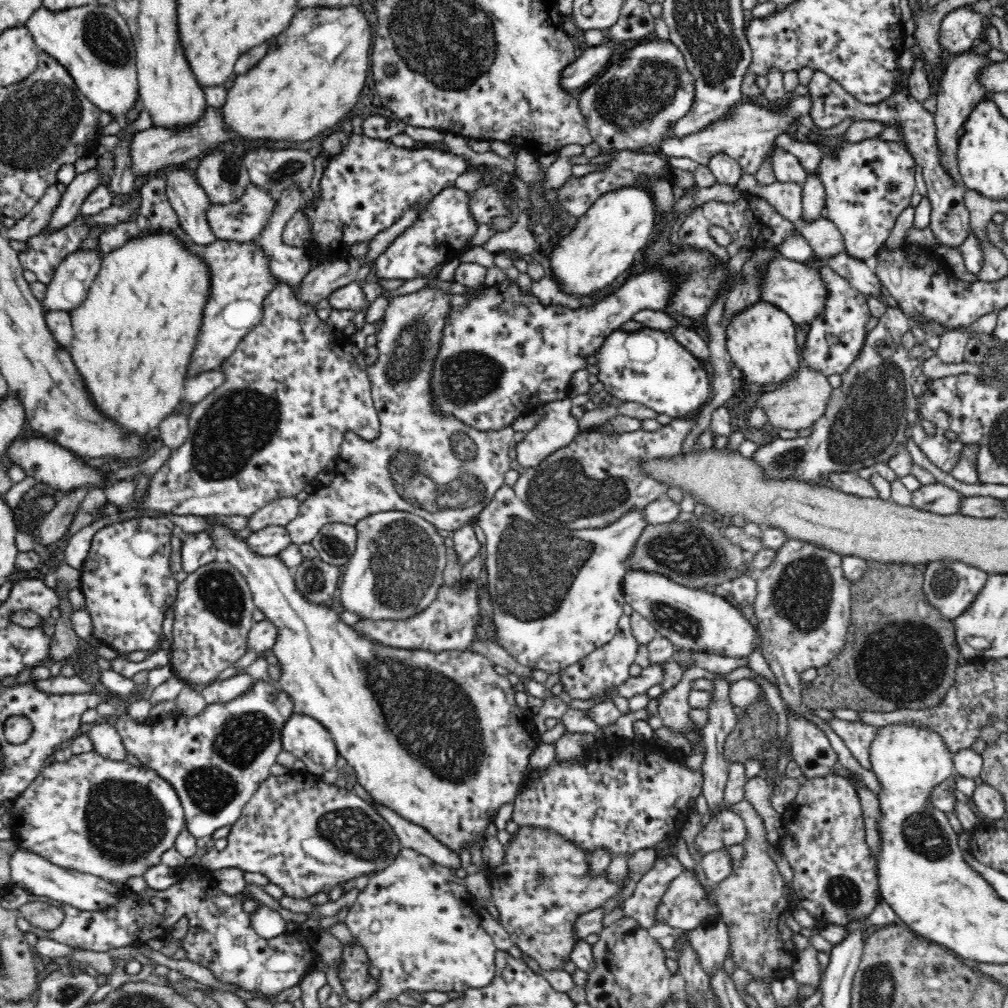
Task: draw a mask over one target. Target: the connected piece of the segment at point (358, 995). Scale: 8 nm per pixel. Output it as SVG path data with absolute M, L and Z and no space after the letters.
M352 938L350 944L340 942L338 977L348 999L361 1003L375 995L380 988L379 979L370 975L371 958L363 946Z

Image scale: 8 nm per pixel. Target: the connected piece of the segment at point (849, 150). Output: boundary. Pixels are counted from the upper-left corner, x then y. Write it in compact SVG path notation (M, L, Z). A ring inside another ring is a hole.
M845 132L837 136L817 134L813 143L834 151L822 157L817 172L825 189L825 218L834 222L842 233L845 251L864 261L878 252L900 214L910 208L912 196L917 193L917 165L902 141L889 142L876 137L847 142L843 136Z

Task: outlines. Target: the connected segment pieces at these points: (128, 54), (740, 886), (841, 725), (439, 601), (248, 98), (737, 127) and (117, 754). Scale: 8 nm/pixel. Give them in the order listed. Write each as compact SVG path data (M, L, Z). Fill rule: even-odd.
M113 4L84 5L52 13L40 7L25 26L40 51L56 59L68 74L76 88L92 102L100 112L106 112L112 121L126 124L129 114L137 107L139 98L138 71L135 42L125 18Z
M736 802L731 810L743 818L747 836L742 842L744 854L740 859L740 866L713 888L717 910L728 928L728 954L734 968L740 967L748 971L754 981L766 983L766 987L771 988L773 980L791 974L792 965L797 959L798 950L793 943L793 930L786 922L791 916L792 907L784 899L784 880L768 853L771 843L767 837L764 819L748 802Z
M833 719L827 723L828 726L844 740L852 752L854 759L860 763L861 767L871 770L869 760L870 745L882 726L872 726L871 724L862 723L860 721L851 722L842 719Z
M475 583L472 587L467 588L464 592L458 591L458 587L450 588L444 584L440 587L436 600L428 606L426 610L423 610L420 614L416 615L416 618L410 618L408 620L400 621L378 621L370 622L363 620L351 625L353 630L357 630L361 634L361 638L366 638L375 644L386 646L387 648L396 648L397 650L422 650L438 654L446 650L467 651L472 645L472 641L476 637L476 626L479 626L478 620L480 620L480 613L478 613L478 592L476 591L478 584Z
M350 5L341 9L338 7L326 8L326 7L314 7L311 9L298 10L291 20L290 26L284 32L281 32L277 36L277 41L270 47L270 50L266 53L266 56L253 66L248 72L237 75L234 85L227 89L226 102L221 106L220 113L222 113L222 119L224 119L224 125L232 131L233 138L240 141L284 141L293 143L305 143L312 140L316 135L332 128L335 124L338 124L340 120L346 116L352 114L352 110L360 93L366 84L366 78L368 76L368 64L370 64L370 46L372 46L372 37L374 36L375 27L373 27L366 16L360 12L358 7Z
M794 95L794 100L784 106L784 110L778 110L774 106L761 106L763 101L754 103L740 101L732 110L729 119L718 119L698 132L686 135L686 138L670 138L662 143L660 150L668 156L676 158L689 158L698 166L709 166L710 160L716 154L726 154L730 159L739 162L745 174L756 176L769 147L775 142L778 134L785 133L792 122L800 118L800 114L809 114L812 108L810 97Z
M100 720L97 725L86 727L86 732L90 735L94 751L109 760L126 762L130 753L125 749L120 733L112 724L108 725Z

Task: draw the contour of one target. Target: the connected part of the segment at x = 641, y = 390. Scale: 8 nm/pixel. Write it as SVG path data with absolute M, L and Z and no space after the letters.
M643 326L635 331L616 329L595 354L597 377L604 390L622 402L638 402L674 419L701 408L708 400L711 382L702 363L684 349L670 332Z

